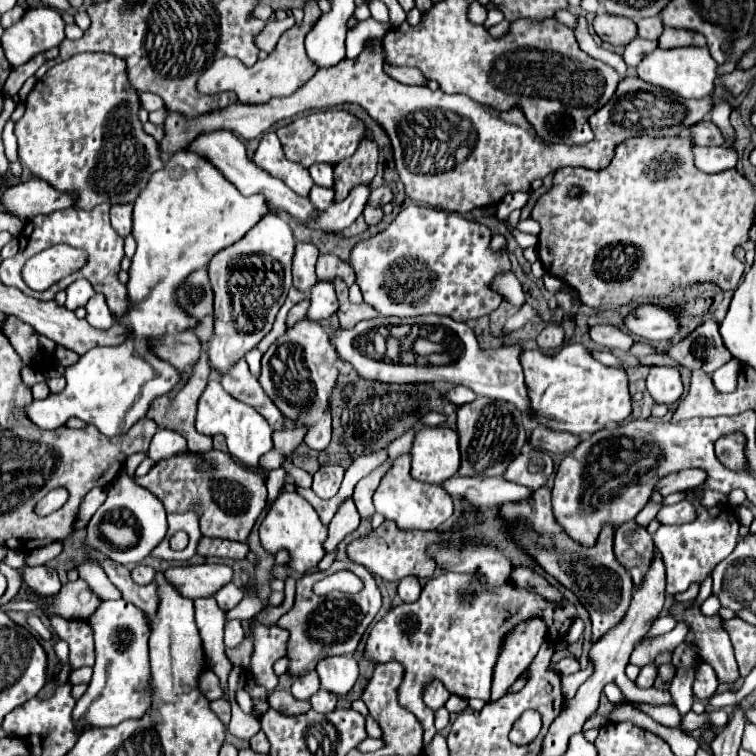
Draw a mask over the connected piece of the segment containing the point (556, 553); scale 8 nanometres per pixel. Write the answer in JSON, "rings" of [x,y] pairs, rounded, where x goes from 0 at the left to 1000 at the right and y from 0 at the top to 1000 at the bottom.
{"rings":[[[717,643],[706,648],[706,656],[701,656],[701,661],[664,667],[664,672],[659,675],[659,685],[669,690],[667,701],[677,706],[677,714],[685,720],[685,725],[690,725],[712,749],[717,749],[743,775],[762,786],[762,791],[780,810],[783,844],[791,847],[828,812],[839,778],[836,765],[833,757],[823,751],[823,746],[817,746],[812,735],[812,698],[802,693],[786,725],[770,725],[767,720],[759,720],[759,714],[754,714],[754,709],[749,709],[749,704],[743,704],[743,698],[738,698],[738,690],[733,688],[728,651],[730,648],[725,643]]]}

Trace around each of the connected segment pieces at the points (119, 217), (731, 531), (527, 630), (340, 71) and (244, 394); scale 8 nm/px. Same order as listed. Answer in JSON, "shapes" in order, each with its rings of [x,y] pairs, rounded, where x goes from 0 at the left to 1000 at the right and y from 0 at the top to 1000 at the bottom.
{"shapes":[[[[153,270],[146,275],[148,302],[167,315],[175,307],[175,270]]],[[[910,659],[910,664],[915,664],[921,669],[923,685],[915,693],[902,693],[902,696],[873,696],[873,701],[865,706],[865,720],[868,728],[876,733],[878,749],[881,749],[881,783],[886,788],[894,788],[905,780],[910,780],[910,775],[915,770],[929,772],[931,765],[944,754],[947,746],[952,746],[971,725],[976,717],[976,688],[966,675],[966,685],[947,685],[958,672],[931,672],[926,669],[918,659]]],[[[698,820],[698,825],[688,825],[677,833],[677,839],[669,841],[669,854],[659,870],[653,902],[651,902],[651,921],[648,926],[659,926],[672,918],[672,910],[696,889],[696,884],[704,878],[704,870],[712,865],[714,854],[722,847],[722,839],[717,839],[720,823],[717,820]]],[[[503,53],[495,66],[481,66],[471,79],[452,79],[439,90],[423,90],[394,122],[381,130],[362,130],[352,138],[307,138],[278,153],[246,156],[238,148],[222,148],[217,159],[217,183],[209,188],[214,204],[228,204],[257,180],[304,172],[323,185],[352,175],[360,164],[386,156],[402,146],[444,140],[455,135],[476,138],[495,161],[505,167],[519,188],[521,220],[534,243],[537,259],[574,275],[616,283],[627,275],[659,270],[669,251],[701,251],[701,241],[735,228],[743,220],[770,220],[796,225],[812,209],[812,196],[839,180],[894,180],[902,169],[929,161],[942,140],[942,124],[926,132],[905,132],[870,114],[860,114],[841,101],[820,106],[812,127],[780,156],[786,185],[772,193],[725,190],[696,161],[685,143],[659,148],[638,140],[611,124],[587,124],[563,114],[537,114],[519,106],[505,90]]],[[[315,476],[304,492],[294,495],[294,511],[302,521],[307,521],[312,529],[339,540],[362,569],[373,569],[373,545],[362,537],[362,532],[352,524],[339,497],[331,495],[325,476]]]]}

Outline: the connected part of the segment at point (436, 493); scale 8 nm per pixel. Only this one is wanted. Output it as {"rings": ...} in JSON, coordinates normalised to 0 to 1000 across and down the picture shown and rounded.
{"rings":[[[542,601],[529,603],[521,608],[519,619],[505,632],[500,648],[495,651],[495,672],[503,677],[511,688],[519,688],[526,693],[526,698],[534,701],[579,701],[590,693],[590,688],[601,677],[601,661],[593,651],[587,651],[585,643],[561,640],[542,630]]]}

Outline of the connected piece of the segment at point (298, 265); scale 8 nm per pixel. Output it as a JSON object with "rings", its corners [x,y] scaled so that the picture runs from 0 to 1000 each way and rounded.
{"rings":[[[394,320],[392,333],[389,333],[389,349],[386,349],[386,365],[389,365],[389,378],[399,386],[410,386],[410,381],[421,373],[415,349],[421,344],[421,328],[415,323]]]}

